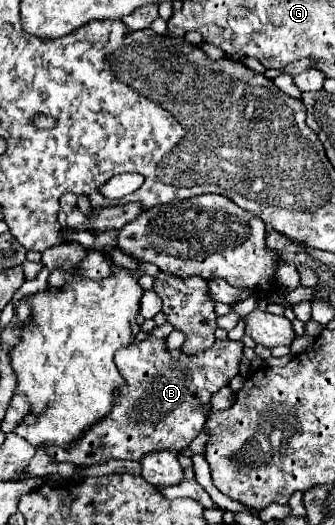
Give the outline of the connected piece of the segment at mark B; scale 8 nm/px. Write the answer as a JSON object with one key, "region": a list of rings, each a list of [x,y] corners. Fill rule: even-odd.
{"region":[[[148,336],[146,340],[134,340],[130,346],[120,348],[114,354],[118,372],[124,378],[124,386],[116,390],[112,410],[84,430],[72,446],[60,448],[46,444],[44,452],[58,462],[74,462],[82,466],[102,464],[110,458],[142,460],[150,452],[186,448],[204,428],[206,414],[210,410],[210,396],[240,372],[242,342],[216,340],[208,350],[200,354],[184,354],[180,349],[168,350],[166,340]]]}

